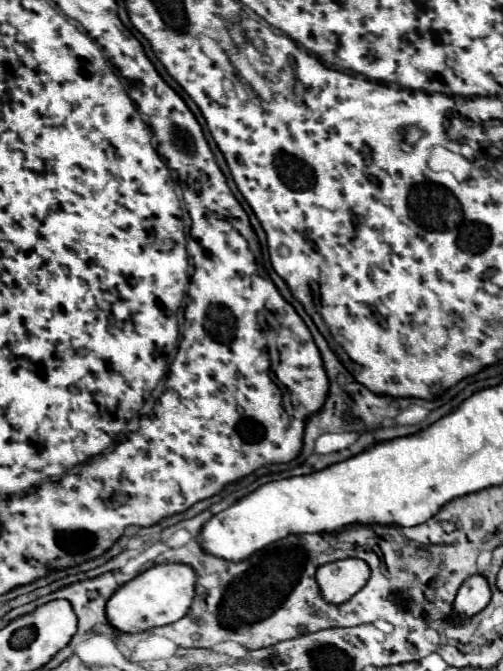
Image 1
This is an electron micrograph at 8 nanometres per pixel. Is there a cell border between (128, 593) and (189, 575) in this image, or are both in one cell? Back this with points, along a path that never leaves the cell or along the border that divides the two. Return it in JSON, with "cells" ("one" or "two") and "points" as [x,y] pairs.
{"cells":"one","points":[[158,589]]}

